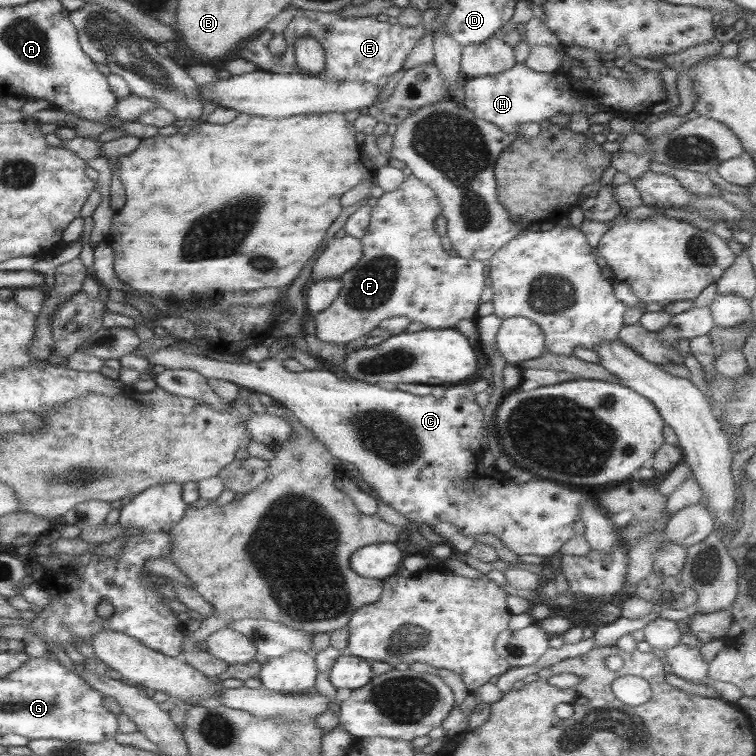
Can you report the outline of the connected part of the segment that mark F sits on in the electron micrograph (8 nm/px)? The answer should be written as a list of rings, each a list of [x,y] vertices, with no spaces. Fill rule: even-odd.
[[[411,174],[404,176],[403,182],[401,182],[395,190],[382,193],[381,196],[377,198],[375,205],[370,207],[368,225],[366,231],[360,238],[362,253],[359,260],[340,276],[339,279],[341,286],[337,296],[335,296],[335,300],[331,301],[331,304],[327,306],[326,309],[323,309],[321,313],[311,316],[313,322],[315,322],[315,338],[318,338],[323,342],[333,342],[333,344],[341,346],[341,344],[346,344],[350,340],[355,340],[355,338],[363,336],[363,334],[368,334],[368,332],[377,327],[379,322],[382,320],[401,316],[408,318],[409,323],[417,322],[417,324],[423,324],[423,328],[429,330],[453,329],[454,326],[464,318],[476,318],[476,310],[478,305],[481,303],[479,295],[481,294],[481,290],[483,290],[483,286],[486,286],[487,284],[485,263],[476,260],[459,258],[457,255],[452,254],[441,247],[441,244],[439,243],[440,236],[435,233],[435,228],[433,227],[435,218],[440,215],[440,206],[438,204],[439,201],[437,200],[435,194],[433,194],[427,186],[424,186],[423,182],[420,182]]]

